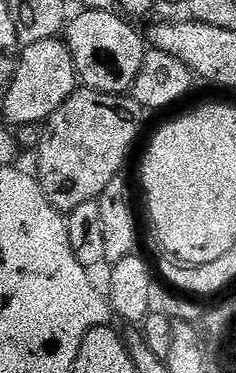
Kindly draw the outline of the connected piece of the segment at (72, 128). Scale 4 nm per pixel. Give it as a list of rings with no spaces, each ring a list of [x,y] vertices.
[[[81,87],[73,96],[66,98],[66,102],[62,102],[62,106],[58,106],[58,110],[54,110],[51,118],[45,120],[42,125],[44,133],[38,149],[38,157],[40,156],[38,179],[48,201],[57,210],[67,214],[82,206],[82,202],[99,200],[102,190],[106,190],[106,186],[110,186],[110,182],[114,182],[114,178],[125,171],[124,163],[127,162],[128,155],[131,154],[132,147],[140,136],[144,116],[146,116],[145,109],[128,94],[111,96],[95,92],[92,88]]]

